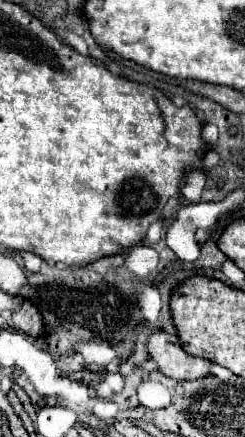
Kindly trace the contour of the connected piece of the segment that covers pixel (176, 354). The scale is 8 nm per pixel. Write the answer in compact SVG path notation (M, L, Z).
M155 332L149 338L149 354L159 370L175 380L199 380L211 376L213 364L205 358L189 356L183 350L181 340L177 340L177 334Z

